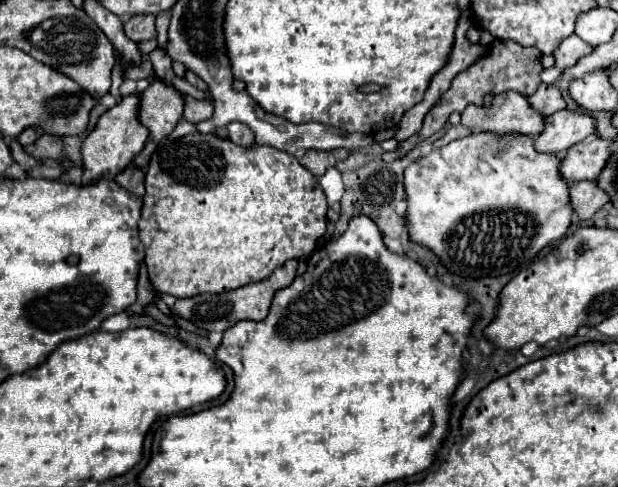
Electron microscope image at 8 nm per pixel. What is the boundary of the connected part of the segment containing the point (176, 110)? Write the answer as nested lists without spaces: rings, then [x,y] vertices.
[[[156,80],[146,90],[138,92],[138,98],[140,98],[138,104],[140,124],[150,130],[150,136],[156,142],[168,136],[182,118],[184,100],[180,92]]]

